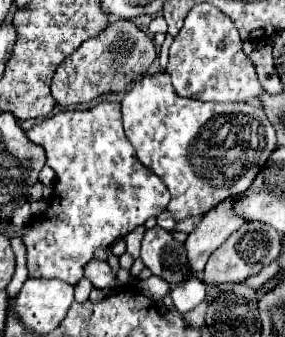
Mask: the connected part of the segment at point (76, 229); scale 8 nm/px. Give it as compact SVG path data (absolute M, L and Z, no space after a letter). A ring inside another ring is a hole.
M102 103L88 111L60 111L34 125L28 131L28 137L46 149L46 163L56 171L58 177L54 191L60 191L54 193L46 213L34 217L32 223L24 229L30 277L62 279L70 285L76 285L82 279L84 265L92 259L98 247L112 245L138 225L144 225L146 219L158 217L162 211L166 211L170 193L166 185L138 161L136 151L124 133L118 103Z

